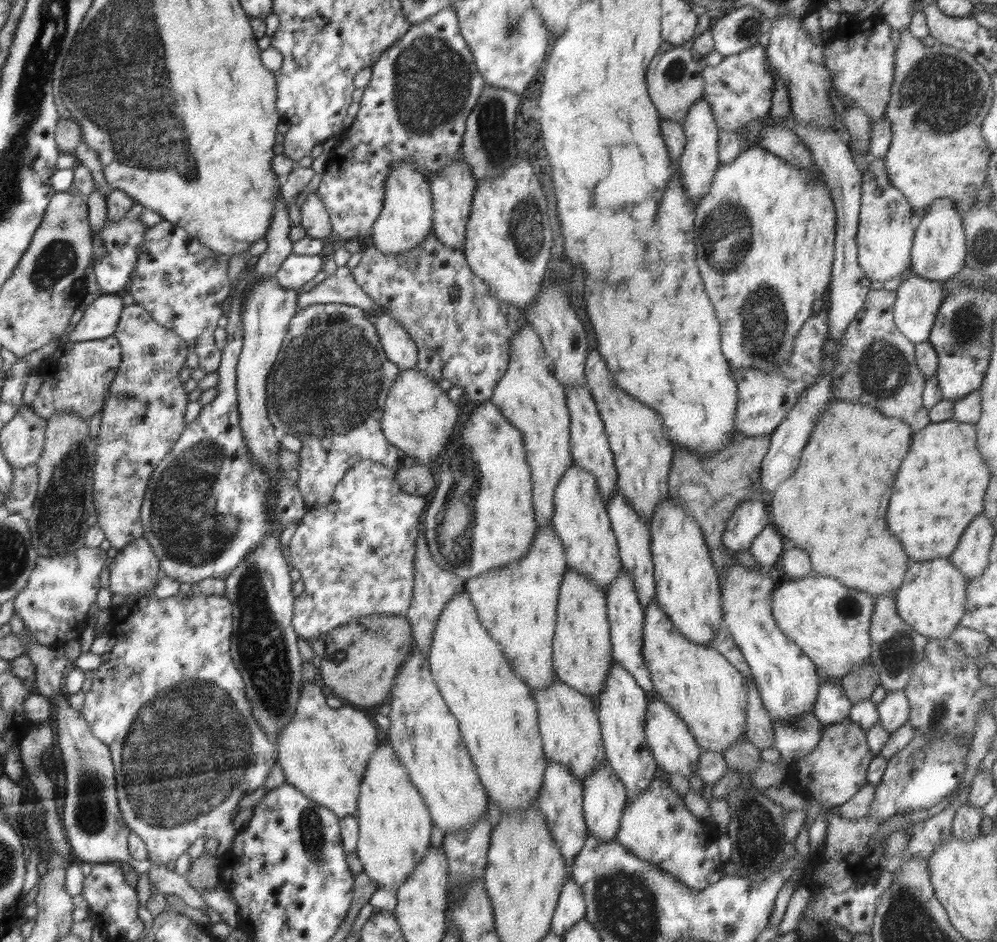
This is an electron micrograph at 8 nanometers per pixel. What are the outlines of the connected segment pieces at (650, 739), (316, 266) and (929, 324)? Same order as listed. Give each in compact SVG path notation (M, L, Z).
M656 694L647 701L646 726L644 727L645 736L650 747L650 752L656 761L657 766L666 775L678 773L690 780L691 776L698 770L698 761L700 758L700 747L696 744L696 739L688 725L680 715L672 709L672 705L658 699Z
M290 254L278 267L274 278L285 289L302 291L305 285L323 270L324 257L318 255Z
M910 270L908 278L901 281L901 285L895 292L892 310L893 321L897 329L914 344L927 341L936 322L936 314L938 314L940 304L942 304L945 296L946 292L943 290L942 282L920 277Z

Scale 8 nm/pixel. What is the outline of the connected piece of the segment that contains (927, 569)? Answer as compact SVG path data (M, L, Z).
M948 557L913 561L904 573L902 586L895 592L897 613L928 640L946 638L958 627L964 615L967 583L962 571Z

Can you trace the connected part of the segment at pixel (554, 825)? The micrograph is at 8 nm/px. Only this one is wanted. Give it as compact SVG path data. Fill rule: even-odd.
M547 761L544 781L542 781L536 804L548 823L548 829L552 832L554 842L560 847L564 863L567 864L567 880L572 879L571 864L586 841L587 826L583 815L583 786L578 781L578 777L574 777L574 773L568 769L568 765L558 761Z

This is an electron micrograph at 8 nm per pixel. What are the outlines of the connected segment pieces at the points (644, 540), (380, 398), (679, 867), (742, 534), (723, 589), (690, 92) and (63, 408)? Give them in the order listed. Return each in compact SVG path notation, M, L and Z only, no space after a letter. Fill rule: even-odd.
M616 490L612 499L608 501L607 514L611 520L611 528L617 539L622 569L632 571L634 575L634 589L638 595L638 601L642 609L646 611L648 603L656 598L656 586L653 574L653 558L651 553L651 533L646 521L630 508L628 501L620 491Z
M322 303L295 312L280 353L268 373L266 407L268 421L275 431L280 435L292 435L302 443L298 454L298 491L307 511L327 505L348 468L358 462L372 460L392 469L401 467L404 455L388 442L381 430L384 402L398 373L399 368L390 362L382 348L375 325L361 308Z
M654 777L646 789L626 802L615 840L640 859L668 871L681 884L690 889L705 890L725 876L725 863L718 851L719 835L712 824L698 819L688 810L680 795L670 787L668 778Z
M762 498L742 501L730 515L723 533L723 546L731 552L748 551L759 533L770 524L771 518Z
M738 562L728 567L728 571L719 577L719 580L723 625L728 626L731 638L736 642L736 646L740 648L740 652L748 663L749 672L754 678L762 705L764 705L764 710L768 711L771 722L790 721L792 717L798 717L806 711L813 711L822 679L817 675L815 664L776 624L771 608L771 592L775 587L768 571L760 572L760 569L746 567Z
M665 46L652 58L645 78L650 100L661 119L684 120L688 109L704 94L703 67L690 46Z
M112 335L94 341L67 342L61 344L50 358L52 369L49 375L43 375L40 389L32 400L30 409L46 422L56 413L75 415L84 421L90 421L94 415L102 412L121 363L118 339Z

